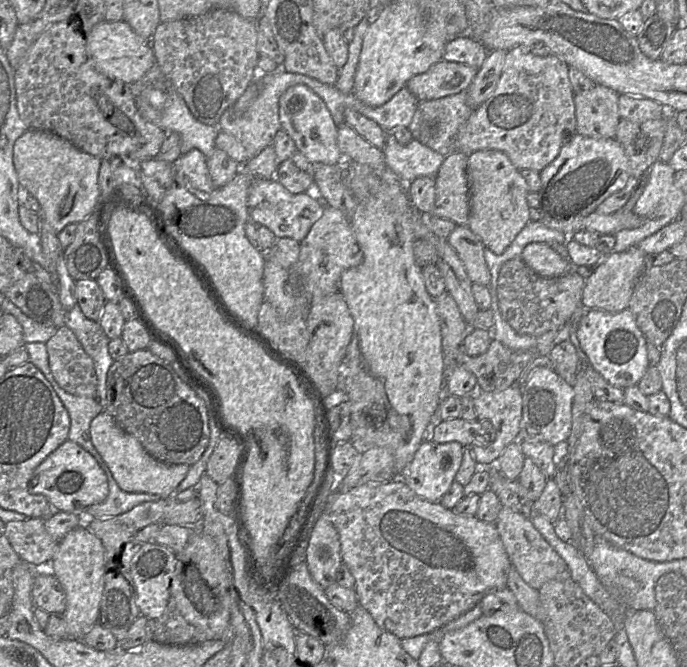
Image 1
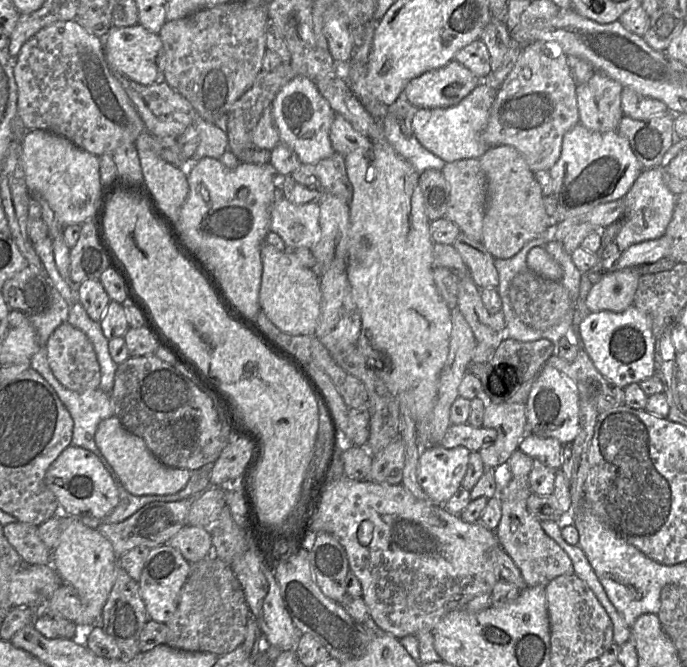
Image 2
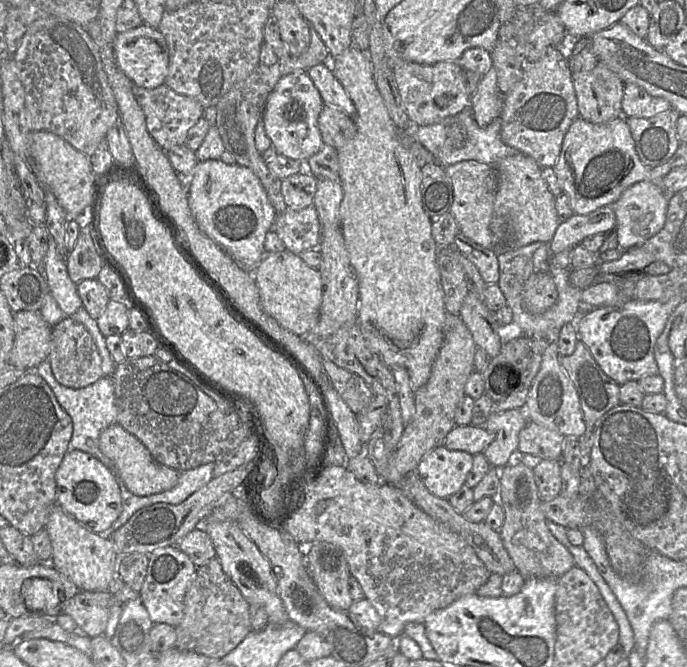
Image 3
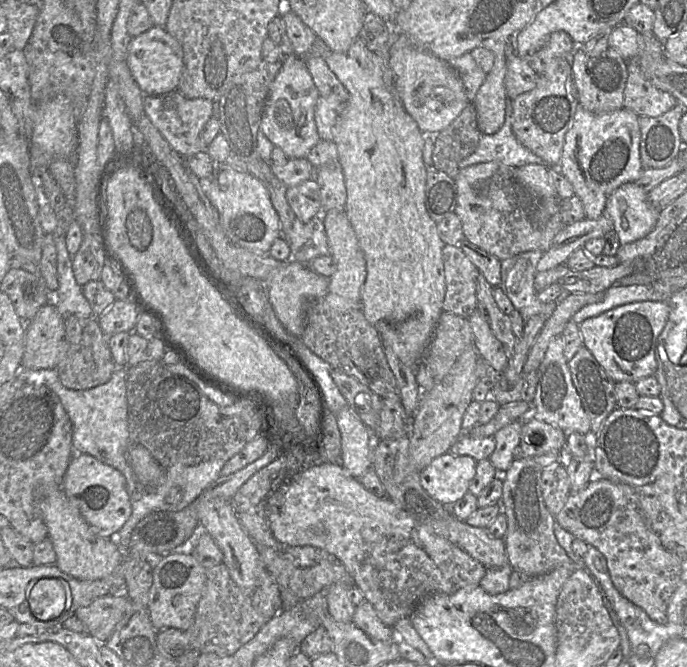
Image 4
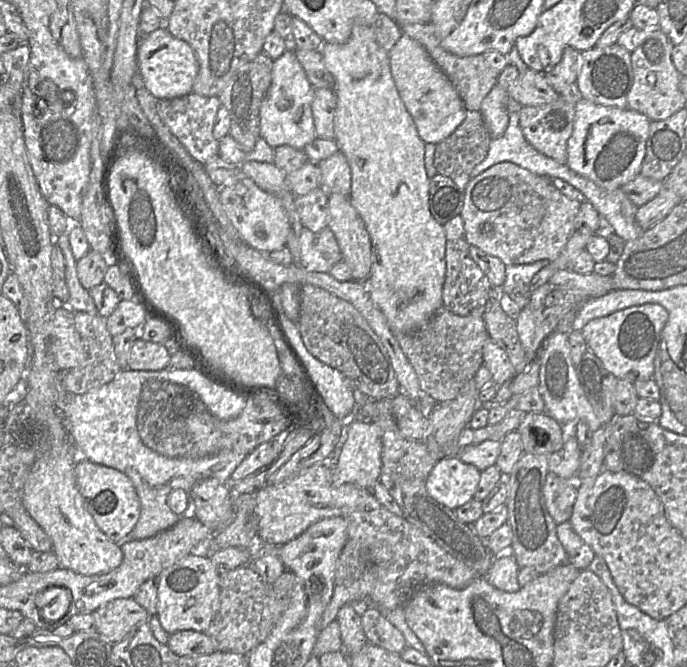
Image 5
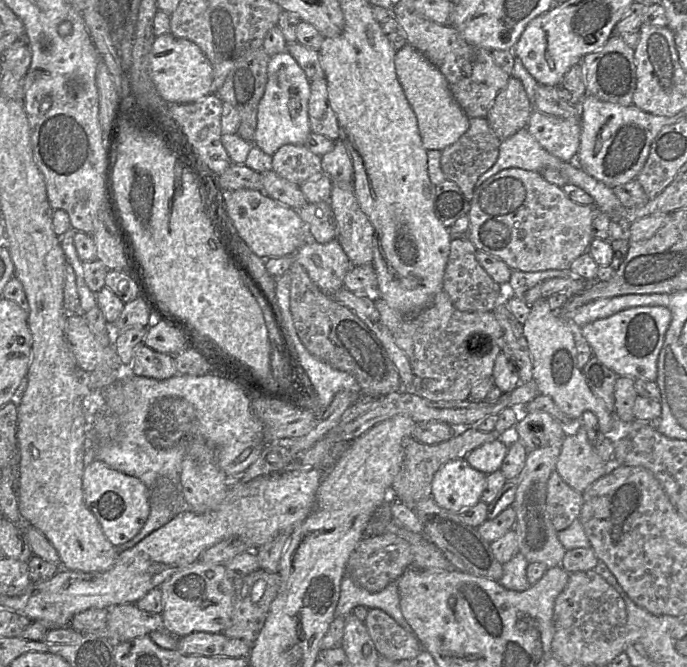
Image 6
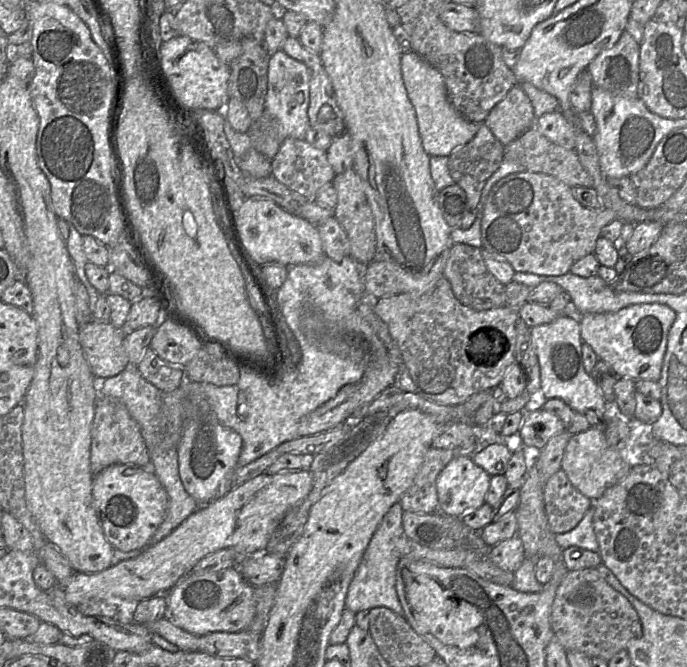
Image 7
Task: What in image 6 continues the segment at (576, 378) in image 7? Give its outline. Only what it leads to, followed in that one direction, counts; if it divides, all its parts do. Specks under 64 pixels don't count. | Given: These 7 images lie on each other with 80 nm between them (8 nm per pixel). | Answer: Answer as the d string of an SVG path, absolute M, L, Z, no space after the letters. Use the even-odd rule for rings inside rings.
M540 298L531 305L530 314L523 323L524 335L533 361L533 379L538 392L553 399L558 408L572 420L580 420L585 411L593 412L598 418L599 431L608 433L615 422L615 411L610 413L602 400L588 387L577 361L574 327L567 319L551 310L548 298Z

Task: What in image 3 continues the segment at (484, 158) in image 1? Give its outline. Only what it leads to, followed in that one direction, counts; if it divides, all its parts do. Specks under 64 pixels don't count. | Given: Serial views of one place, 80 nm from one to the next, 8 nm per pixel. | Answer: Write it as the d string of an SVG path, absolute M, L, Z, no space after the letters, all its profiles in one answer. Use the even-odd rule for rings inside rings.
M517 153L499 160L495 165L498 189L494 201L494 214L502 220L502 241L497 251L515 250L534 242L549 243L560 225L555 208L555 196L542 177L540 165L531 157Z

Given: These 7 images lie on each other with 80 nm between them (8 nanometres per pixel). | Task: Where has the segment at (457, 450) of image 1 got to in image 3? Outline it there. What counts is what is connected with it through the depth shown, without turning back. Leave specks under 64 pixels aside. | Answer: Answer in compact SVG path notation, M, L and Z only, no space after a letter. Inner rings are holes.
M440 446L423 457L417 473L430 493L448 500L465 485L473 466L473 457L468 452Z

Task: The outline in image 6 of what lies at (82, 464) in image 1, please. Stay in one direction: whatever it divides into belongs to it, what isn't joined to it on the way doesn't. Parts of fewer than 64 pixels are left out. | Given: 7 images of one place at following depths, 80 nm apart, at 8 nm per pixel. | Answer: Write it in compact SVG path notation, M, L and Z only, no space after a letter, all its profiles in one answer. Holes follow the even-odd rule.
M100 460L85 466L82 488L85 505L95 515L103 533L114 547L133 539L150 515L152 491L138 478L115 470Z

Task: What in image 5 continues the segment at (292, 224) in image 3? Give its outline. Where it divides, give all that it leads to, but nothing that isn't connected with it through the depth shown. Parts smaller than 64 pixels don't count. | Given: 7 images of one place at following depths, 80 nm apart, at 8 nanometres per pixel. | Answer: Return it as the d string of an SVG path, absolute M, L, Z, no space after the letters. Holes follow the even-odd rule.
M303 227L300 240L300 265L309 271L329 273L342 260L337 240L329 227L312 232Z

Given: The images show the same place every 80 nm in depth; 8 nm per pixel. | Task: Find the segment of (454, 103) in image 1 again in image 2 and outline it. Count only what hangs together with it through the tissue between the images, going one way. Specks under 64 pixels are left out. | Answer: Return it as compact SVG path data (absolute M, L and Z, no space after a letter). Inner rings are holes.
M481 83L457 105L447 108L419 108L412 120L412 131L423 147L445 163L479 159L488 149L481 135L484 131L497 90Z

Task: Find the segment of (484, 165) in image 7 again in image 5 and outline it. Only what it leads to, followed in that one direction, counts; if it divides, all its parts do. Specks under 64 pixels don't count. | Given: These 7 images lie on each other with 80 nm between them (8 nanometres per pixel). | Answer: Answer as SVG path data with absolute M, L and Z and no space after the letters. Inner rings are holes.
M467 110L462 124L448 138L436 144L434 166L437 172L451 178L459 188L465 190L472 170L486 158L491 140L480 111Z

